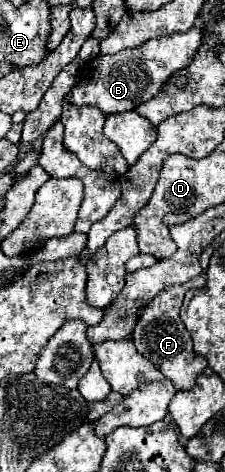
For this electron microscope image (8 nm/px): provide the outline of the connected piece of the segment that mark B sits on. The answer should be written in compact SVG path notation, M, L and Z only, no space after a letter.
M192 27L186 33L174 33L174 37L152 39L140 47L118 51L116 55L100 53L98 57L82 65L82 79L70 91L68 101L76 105L96 105L106 115L132 111L138 105L142 105L142 101L156 97L162 85L168 81L168 77L178 69L186 67L194 59L200 43L202 43L202 29Z

